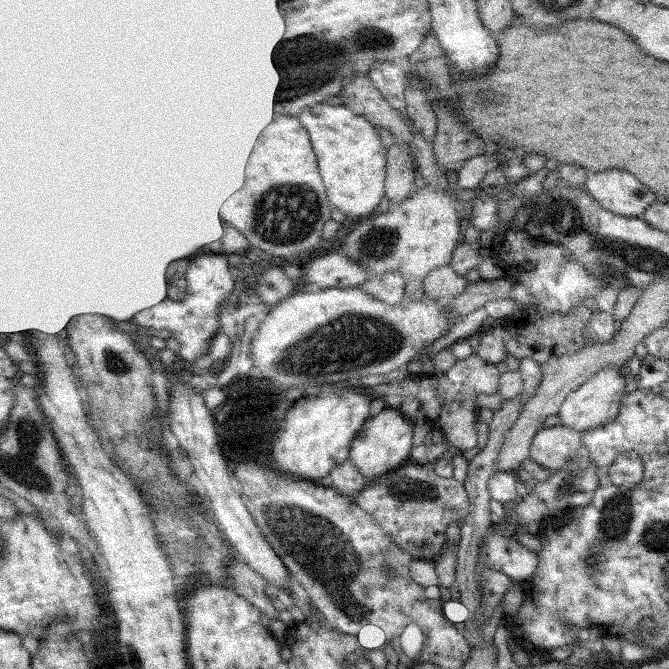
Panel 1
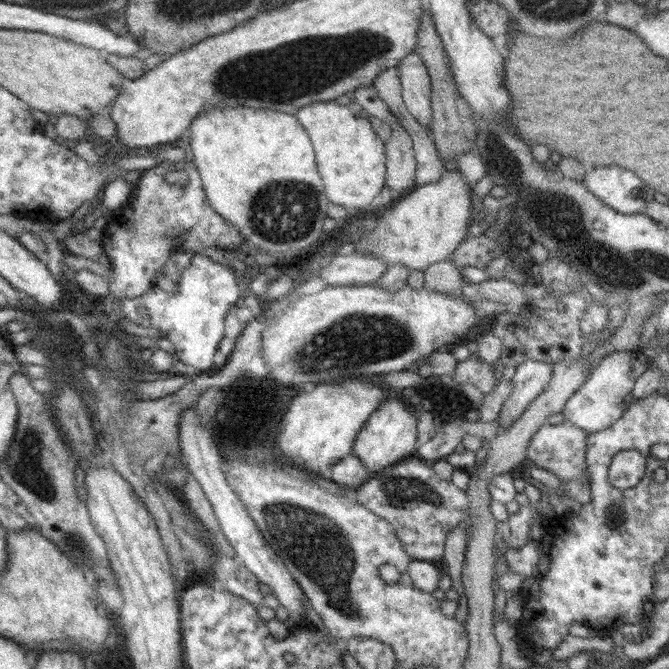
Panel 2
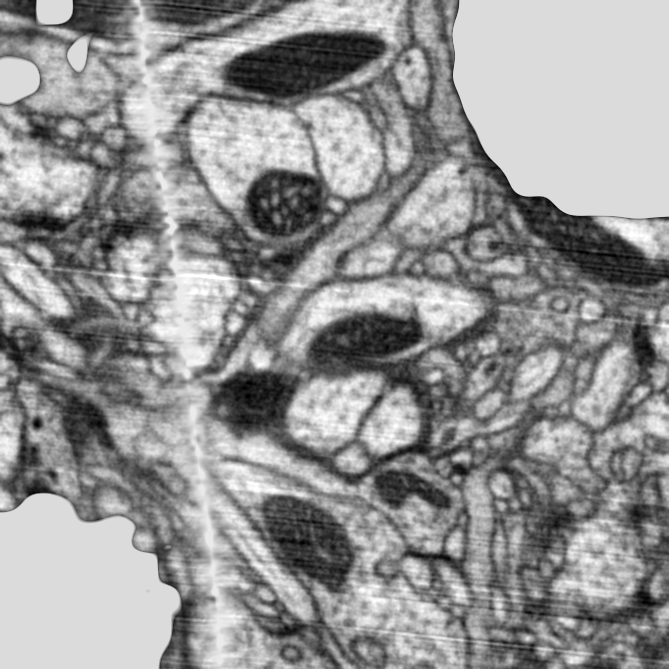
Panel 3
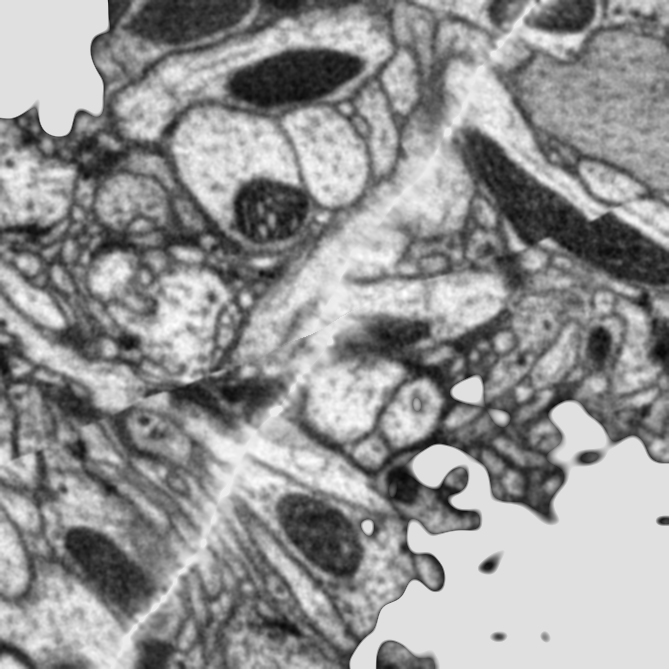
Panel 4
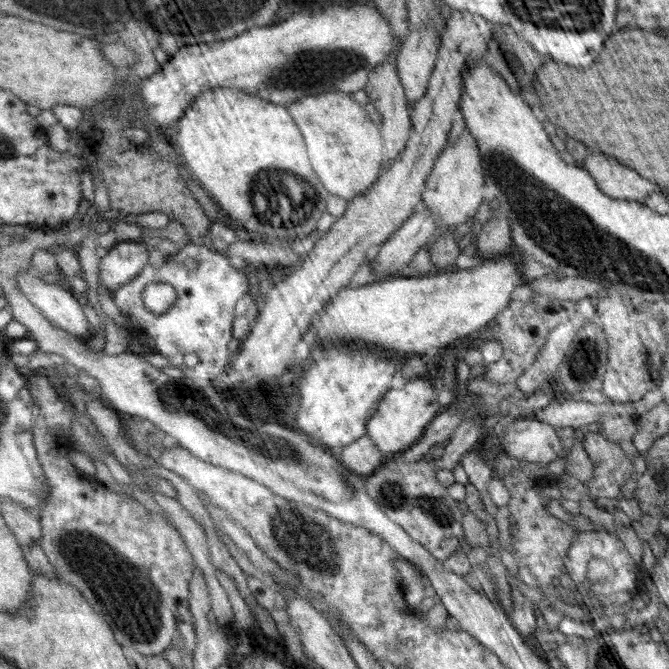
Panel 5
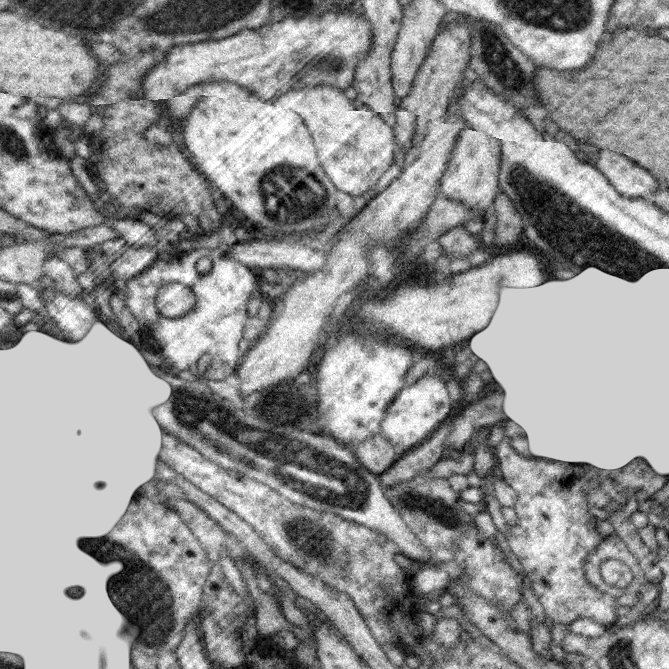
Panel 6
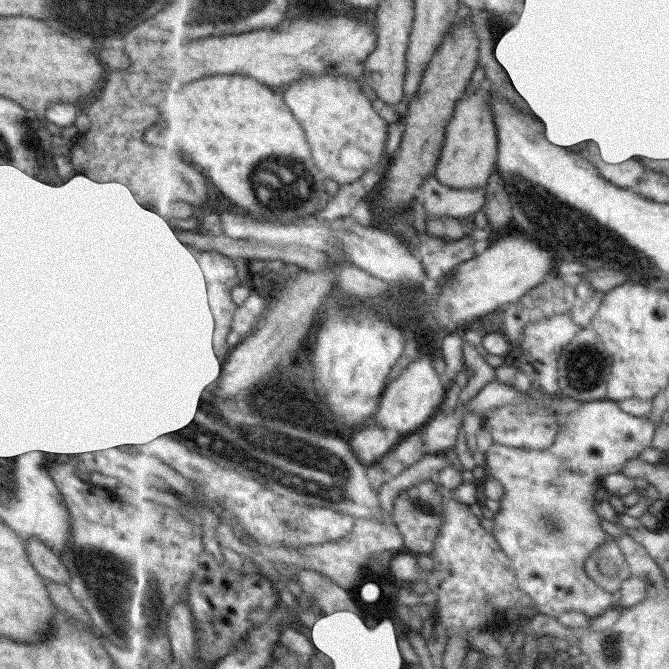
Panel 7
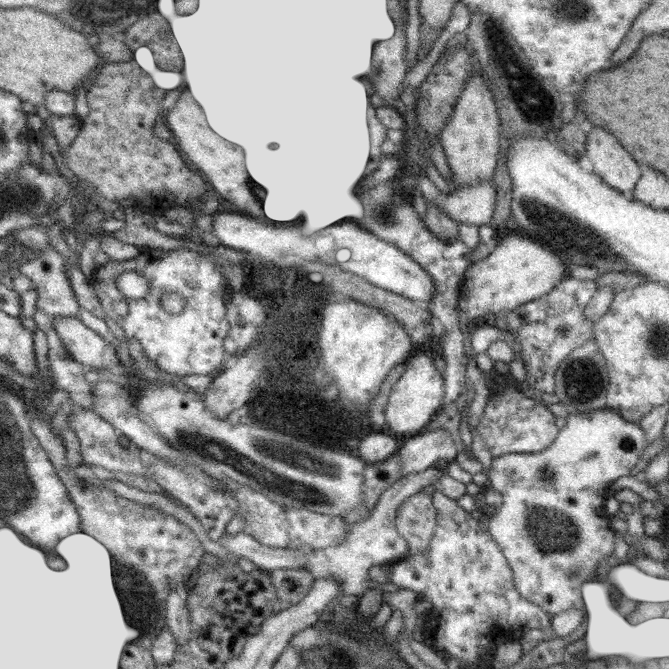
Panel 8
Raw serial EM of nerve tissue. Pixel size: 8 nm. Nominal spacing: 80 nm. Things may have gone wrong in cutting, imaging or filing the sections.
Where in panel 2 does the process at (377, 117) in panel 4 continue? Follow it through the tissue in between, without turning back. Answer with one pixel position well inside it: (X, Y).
(400, 159)

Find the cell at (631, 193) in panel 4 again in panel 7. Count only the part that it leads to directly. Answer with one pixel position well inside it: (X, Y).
(621, 170)

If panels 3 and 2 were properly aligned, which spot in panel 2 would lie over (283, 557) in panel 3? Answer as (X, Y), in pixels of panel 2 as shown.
(284, 562)

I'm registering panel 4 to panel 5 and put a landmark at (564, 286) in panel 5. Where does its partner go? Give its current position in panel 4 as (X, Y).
(578, 278)

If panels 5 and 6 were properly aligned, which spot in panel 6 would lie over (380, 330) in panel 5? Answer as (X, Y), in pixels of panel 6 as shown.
(391, 331)

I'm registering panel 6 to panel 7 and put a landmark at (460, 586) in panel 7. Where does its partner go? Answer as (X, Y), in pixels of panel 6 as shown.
(471, 593)

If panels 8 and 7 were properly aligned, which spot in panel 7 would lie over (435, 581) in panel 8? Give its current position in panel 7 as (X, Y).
(435, 575)

